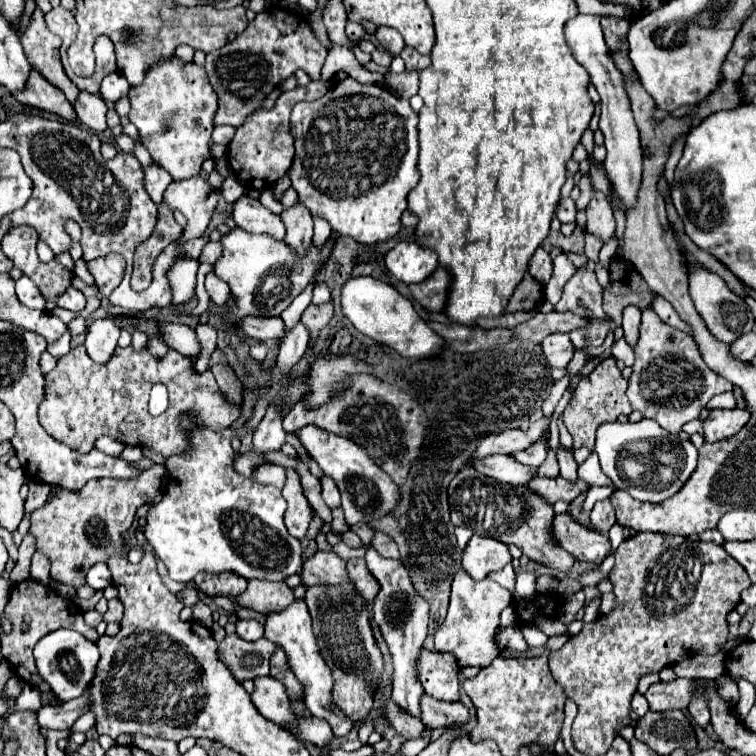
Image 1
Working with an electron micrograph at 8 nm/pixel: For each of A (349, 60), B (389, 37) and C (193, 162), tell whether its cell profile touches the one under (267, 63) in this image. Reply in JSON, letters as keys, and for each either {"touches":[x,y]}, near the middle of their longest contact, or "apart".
{"A":{"touches":[323,64]},"B":"apart","C":{"touches":[215,91]}}

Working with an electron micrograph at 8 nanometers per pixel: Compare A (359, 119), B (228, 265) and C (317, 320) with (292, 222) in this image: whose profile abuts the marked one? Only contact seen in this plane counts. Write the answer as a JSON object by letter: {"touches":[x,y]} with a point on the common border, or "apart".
{"A":{"touches":[306,208]},"B":{"touches":[295,252]},"C":"apart"}

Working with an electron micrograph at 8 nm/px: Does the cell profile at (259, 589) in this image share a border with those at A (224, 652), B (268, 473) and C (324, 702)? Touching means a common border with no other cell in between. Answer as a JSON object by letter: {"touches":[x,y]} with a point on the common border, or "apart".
{"A":"apart","B":"apart","C":{"touches":[281,610]}}

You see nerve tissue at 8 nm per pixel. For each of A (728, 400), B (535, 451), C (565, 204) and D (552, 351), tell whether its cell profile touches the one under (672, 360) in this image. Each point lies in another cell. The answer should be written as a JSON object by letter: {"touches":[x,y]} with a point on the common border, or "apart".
{"A":{"touches":[717,394]},"B":"apart","C":"apart","D":"apart"}

